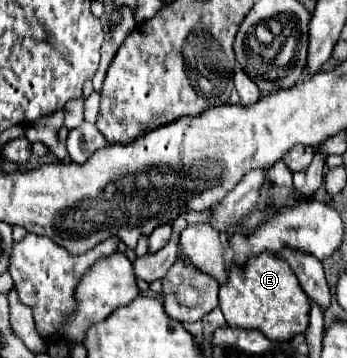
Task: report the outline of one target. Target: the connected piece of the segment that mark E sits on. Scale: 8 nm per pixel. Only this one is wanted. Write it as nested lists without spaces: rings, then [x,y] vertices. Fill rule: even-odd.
[[[262,253],[260,257],[256,257],[256,261],[248,261],[248,273],[236,273],[236,269],[230,267],[230,275],[232,275],[232,279],[228,279],[228,283],[220,287],[220,309],[224,313],[228,327],[258,329],[272,341],[290,341],[294,335],[300,335],[306,331],[310,301],[308,301],[306,293],[302,291],[290,265],[284,259],[272,257],[270,253]]]

